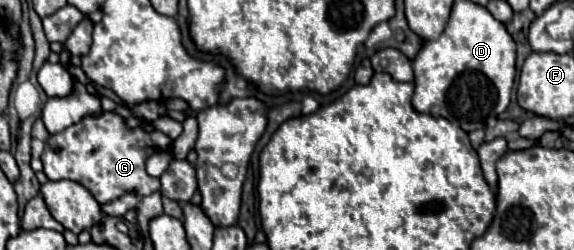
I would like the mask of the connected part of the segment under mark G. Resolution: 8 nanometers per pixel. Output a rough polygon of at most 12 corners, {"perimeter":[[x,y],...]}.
{"perimeter":[[119,115],[51,135],[49,181],[77,181],[101,205],[159,191],[145,159],[169,145]]}

